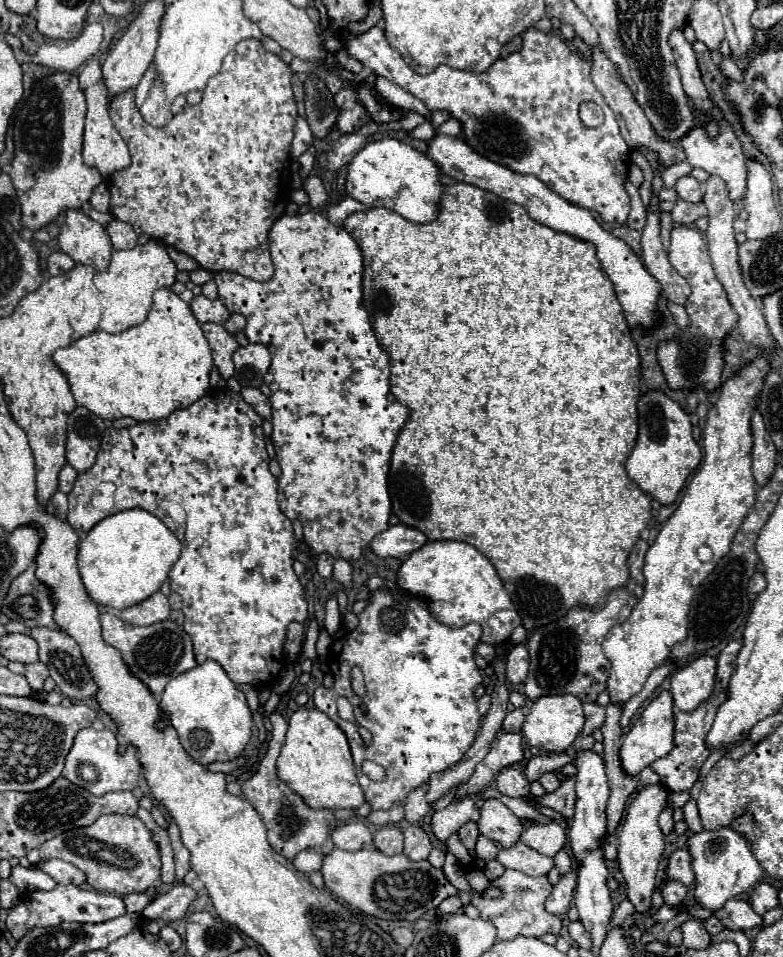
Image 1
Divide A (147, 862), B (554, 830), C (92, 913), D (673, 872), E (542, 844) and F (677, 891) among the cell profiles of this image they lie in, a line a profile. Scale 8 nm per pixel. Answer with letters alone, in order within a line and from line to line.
A
B E
C
D
F

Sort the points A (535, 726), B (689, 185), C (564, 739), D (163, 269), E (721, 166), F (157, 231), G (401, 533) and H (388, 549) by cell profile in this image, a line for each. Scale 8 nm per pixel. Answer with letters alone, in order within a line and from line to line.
A C
B
D
E
F
G H

